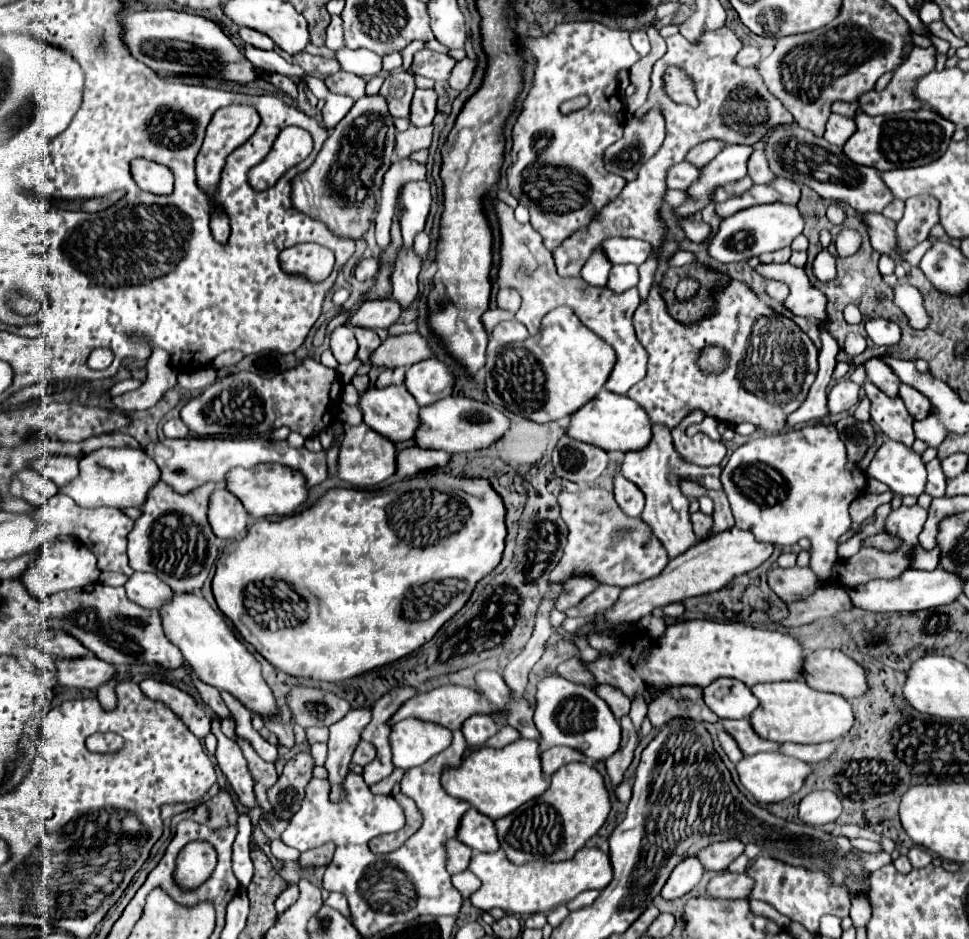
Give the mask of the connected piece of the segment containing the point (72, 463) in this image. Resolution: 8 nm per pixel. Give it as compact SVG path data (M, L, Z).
M44 456L32 462L32 468L52 480L58 488L64 488L78 476L78 460L74 456Z

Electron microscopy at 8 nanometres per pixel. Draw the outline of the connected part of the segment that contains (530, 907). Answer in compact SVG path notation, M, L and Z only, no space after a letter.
M584 846L566 862L528 862L522 866L512 864L502 850L494 854L474 854L470 870L482 880L480 890L470 896L470 902L480 910L502 908L510 914L546 914L560 904L568 904L584 890L604 890L612 880L608 854L596 846Z

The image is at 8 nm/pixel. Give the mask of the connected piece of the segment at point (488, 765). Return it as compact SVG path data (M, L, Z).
M516 740L504 748L482 748L470 752L460 768L446 768L442 774L444 790L460 800L470 802L478 812L492 820L504 818L528 800L542 796L548 790L548 780L542 774L540 750L536 740Z

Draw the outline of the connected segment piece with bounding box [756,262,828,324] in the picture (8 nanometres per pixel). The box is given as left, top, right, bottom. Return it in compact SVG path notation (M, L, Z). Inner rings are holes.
M760 264L756 268L764 278L774 278L780 282L786 282L790 286L790 301L784 301L783 305L796 316L806 316L812 324L818 318L826 318L826 296L810 282L804 268L792 266L792 264Z

